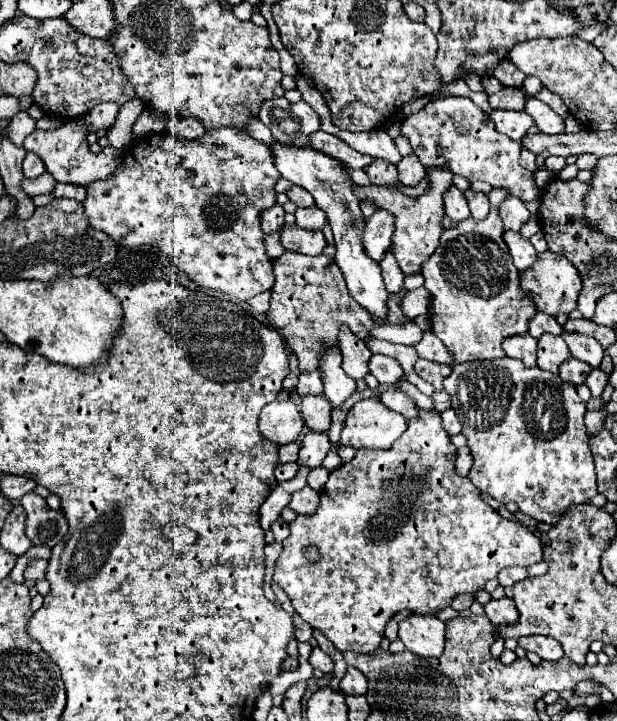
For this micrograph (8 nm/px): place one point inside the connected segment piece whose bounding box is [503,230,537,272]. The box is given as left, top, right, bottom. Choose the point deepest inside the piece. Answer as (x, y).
(522, 250)

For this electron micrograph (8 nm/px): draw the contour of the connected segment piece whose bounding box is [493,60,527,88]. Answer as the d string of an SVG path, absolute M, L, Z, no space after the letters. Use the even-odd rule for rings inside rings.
M505 60L501 62L501 66L497 66L497 70L493 70L493 76L497 76L505 86L517 86L521 88L523 80L527 78L525 72L521 72L513 62Z

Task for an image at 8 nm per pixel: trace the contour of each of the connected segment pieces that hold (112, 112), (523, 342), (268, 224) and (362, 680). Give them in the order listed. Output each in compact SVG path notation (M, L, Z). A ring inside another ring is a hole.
M105 102L105 104L99 104L97 108L93 108L93 112L87 114L87 122L89 122L89 128L91 132L97 132L97 130L107 130L115 118L117 118L117 112L119 112L119 104L115 102Z
M517 334L517 336L505 338L503 350L505 350L505 356L521 360L525 366L537 366L537 358L535 358L537 340L531 338L529 334Z
M275 204L275 206L269 208L269 210L265 210L263 220L261 220L261 224L263 224L263 232L265 232L265 234L279 232L279 230L283 228L283 224L285 224L283 216L285 216L285 210L283 210L279 204Z
M353 666L347 668L343 680L339 682L339 688L343 694L359 694L363 696L367 692L367 678L359 672L359 670L353 670Z

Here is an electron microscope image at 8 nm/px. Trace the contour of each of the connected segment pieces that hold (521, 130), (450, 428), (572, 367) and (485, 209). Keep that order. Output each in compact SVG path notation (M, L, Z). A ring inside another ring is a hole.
M491 110L489 118L495 122L497 132L507 134L511 140L525 136L525 132L533 126L533 120L525 112L507 112L507 110Z
M445 410L443 414L441 414L441 418L443 418L443 426L445 426L445 430L447 430L447 434L449 436L455 436L455 434L459 434L461 432L461 424L459 424L459 420L457 420L457 416L455 416L455 410Z
M567 358L563 364L561 364L561 368L559 368L559 376L565 380L565 382L573 382L575 386L577 384L583 384L585 382L585 378L589 376L589 372L591 372L593 368L587 364L587 362L581 362L581 360L577 360L577 358Z
M465 190L465 198L469 202L469 208L471 208L471 216L475 220L483 220L487 214L489 214L489 198L487 194L483 192L477 192L477 190Z

